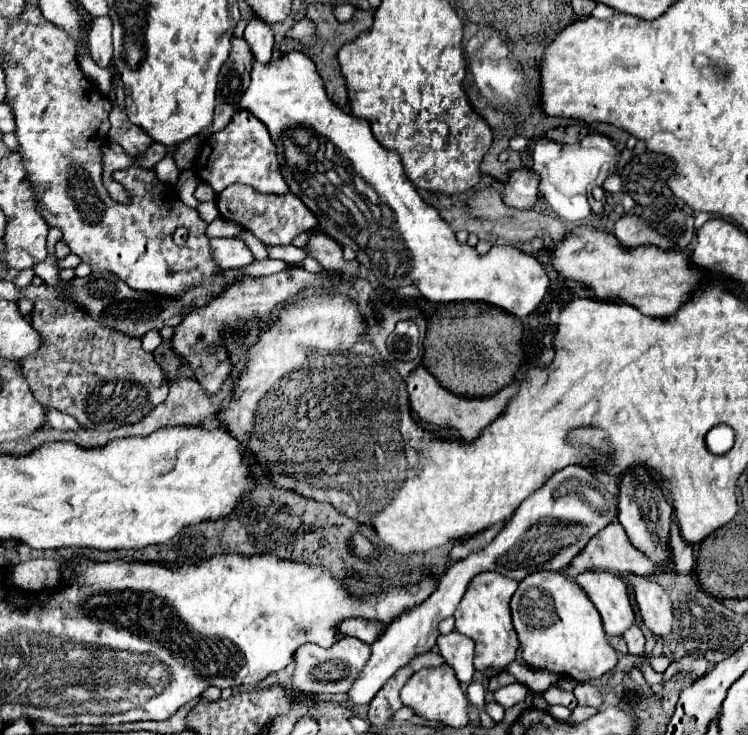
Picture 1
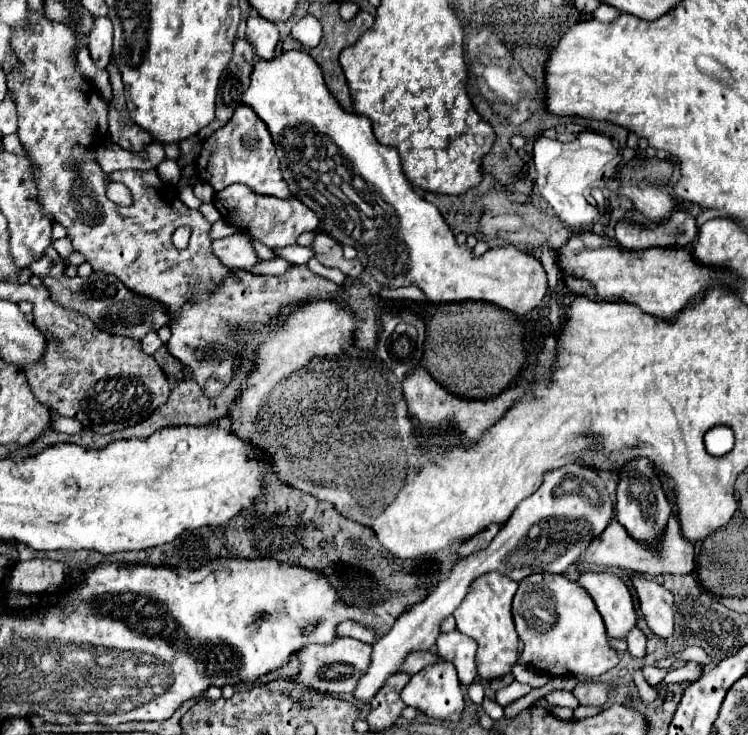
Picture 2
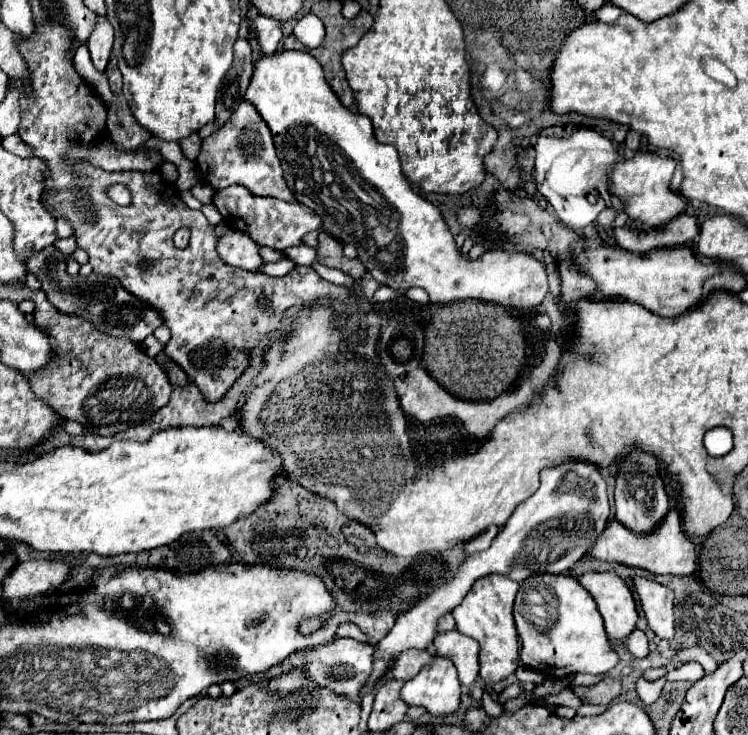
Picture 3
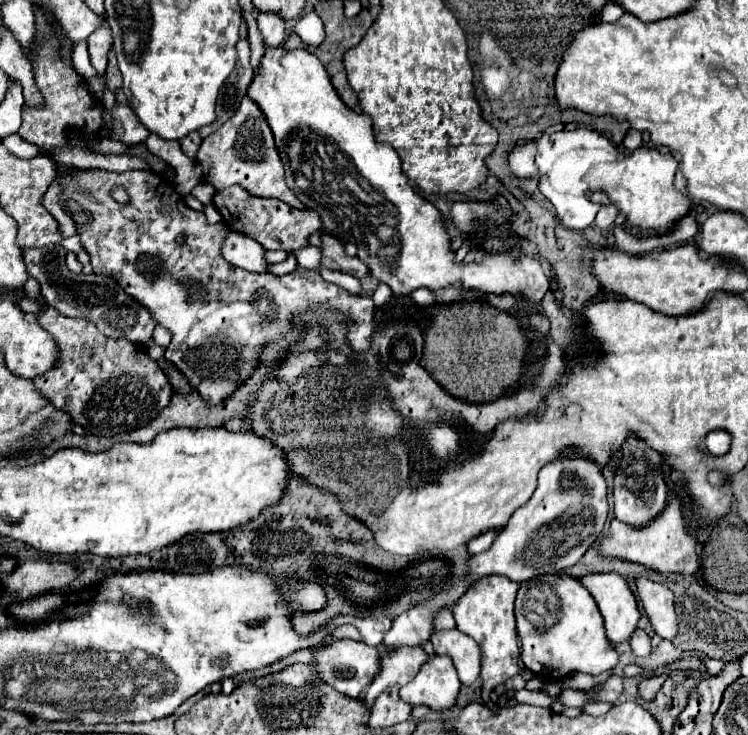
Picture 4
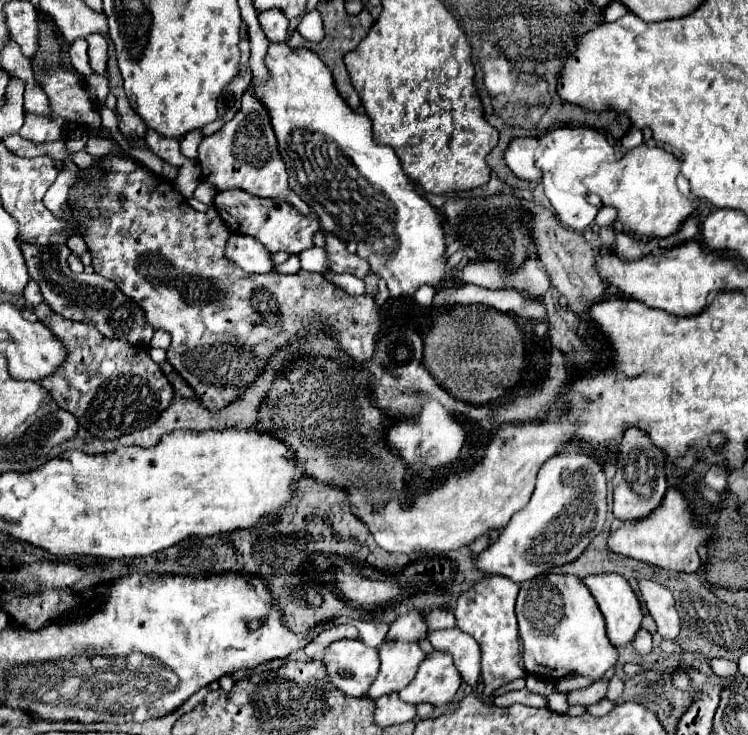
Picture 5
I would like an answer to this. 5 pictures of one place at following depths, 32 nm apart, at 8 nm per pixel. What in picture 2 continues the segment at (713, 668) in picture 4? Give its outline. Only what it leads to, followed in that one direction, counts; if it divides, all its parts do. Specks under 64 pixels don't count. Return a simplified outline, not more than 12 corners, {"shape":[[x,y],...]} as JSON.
{"shape":[[692,646],[680,652],[680,660],[702,663],[704,671],[716,665],[704,649]]}

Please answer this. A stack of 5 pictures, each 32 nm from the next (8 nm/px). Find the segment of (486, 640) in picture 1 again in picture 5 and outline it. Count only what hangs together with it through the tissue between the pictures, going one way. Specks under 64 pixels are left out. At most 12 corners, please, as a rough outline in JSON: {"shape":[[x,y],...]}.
{"shape":[[486,576],[456,602],[482,650],[484,694],[524,678],[520,584]]}

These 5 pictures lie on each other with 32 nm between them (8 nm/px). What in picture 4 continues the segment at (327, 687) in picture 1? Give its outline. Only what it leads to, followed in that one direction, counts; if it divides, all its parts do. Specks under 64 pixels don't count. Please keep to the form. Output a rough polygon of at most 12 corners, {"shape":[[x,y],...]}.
{"shape":[[334,640],[312,658],[334,690],[362,698],[378,648]]}

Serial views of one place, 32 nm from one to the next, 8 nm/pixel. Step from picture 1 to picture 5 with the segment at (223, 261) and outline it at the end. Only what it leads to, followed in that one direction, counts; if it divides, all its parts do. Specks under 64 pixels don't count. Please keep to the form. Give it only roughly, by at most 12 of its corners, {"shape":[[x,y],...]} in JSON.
{"shape":[[232,234],[226,256],[248,274],[274,270],[272,254],[252,236]]}

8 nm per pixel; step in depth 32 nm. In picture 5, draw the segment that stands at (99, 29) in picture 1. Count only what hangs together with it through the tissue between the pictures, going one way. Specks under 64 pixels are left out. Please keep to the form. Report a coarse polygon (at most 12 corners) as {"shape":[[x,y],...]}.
{"shape":[[100,34],[88,40],[90,68],[96,74],[106,72],[108,42]]}

